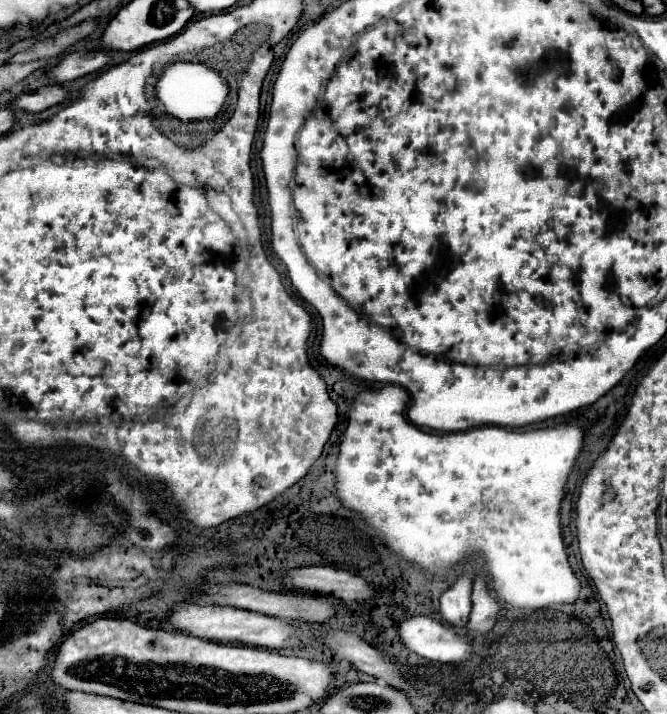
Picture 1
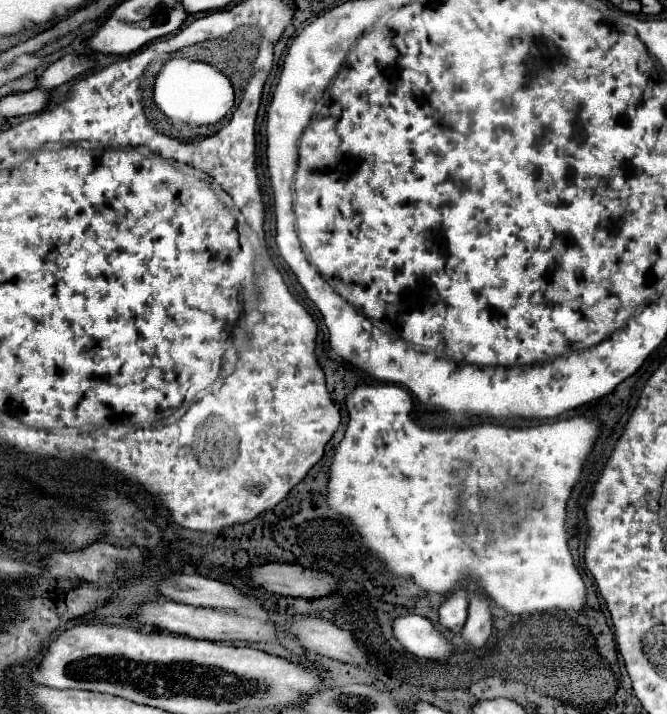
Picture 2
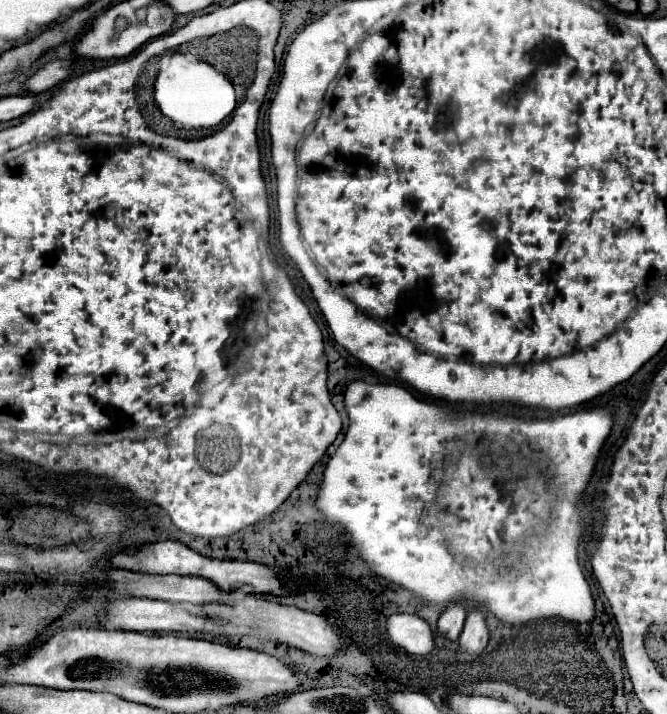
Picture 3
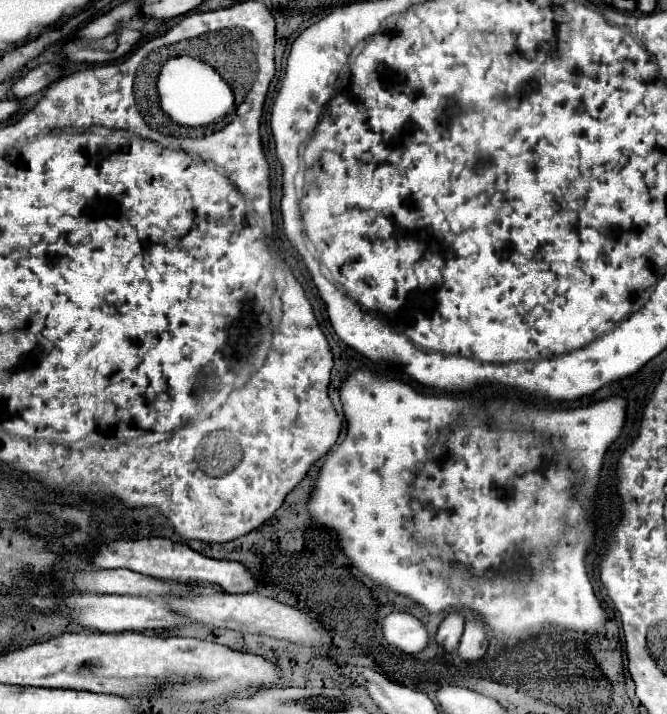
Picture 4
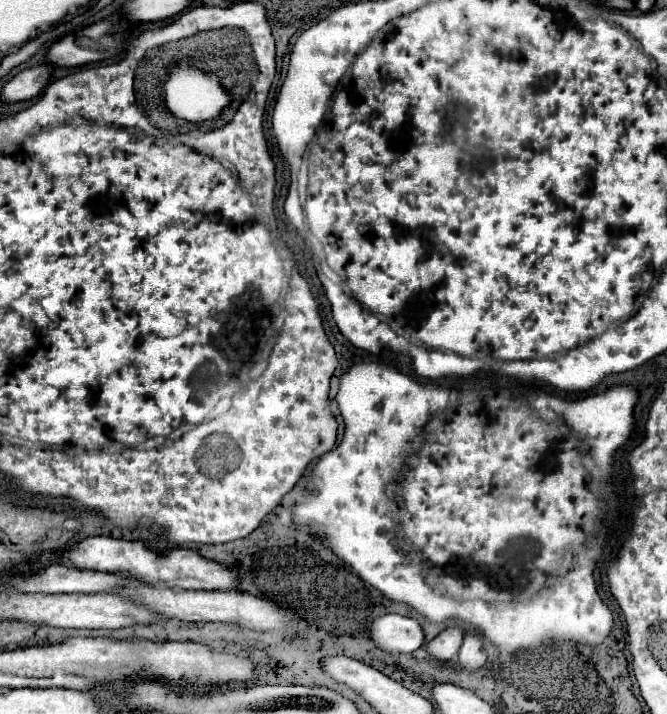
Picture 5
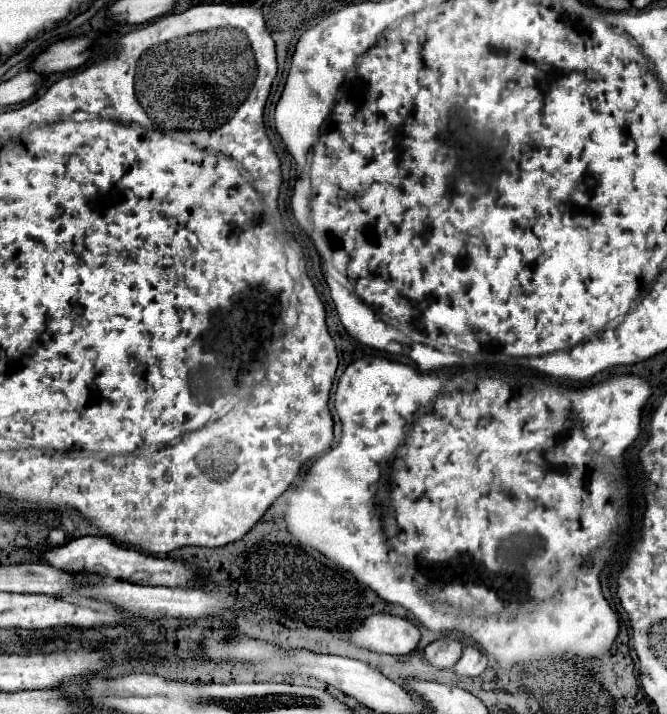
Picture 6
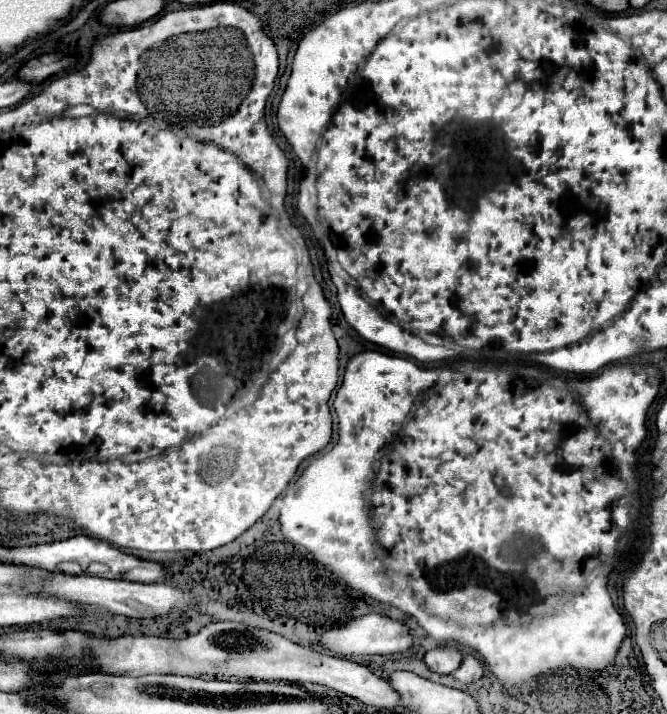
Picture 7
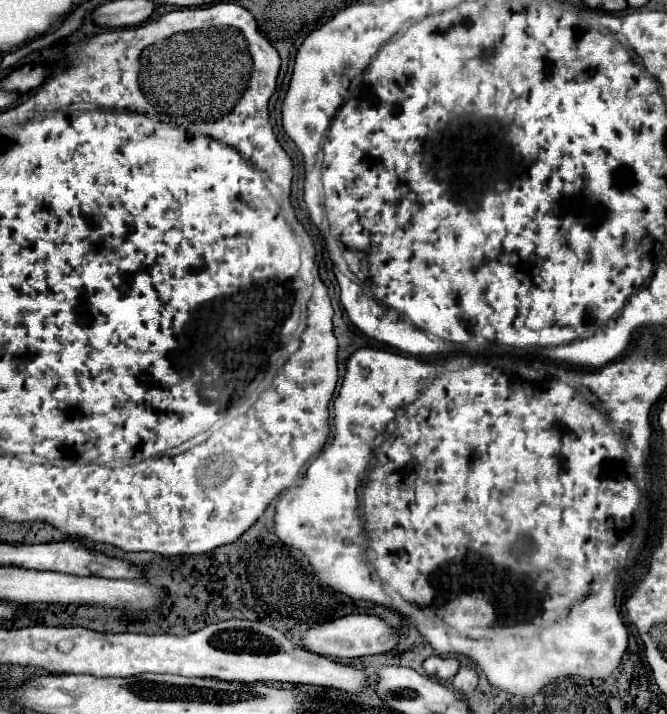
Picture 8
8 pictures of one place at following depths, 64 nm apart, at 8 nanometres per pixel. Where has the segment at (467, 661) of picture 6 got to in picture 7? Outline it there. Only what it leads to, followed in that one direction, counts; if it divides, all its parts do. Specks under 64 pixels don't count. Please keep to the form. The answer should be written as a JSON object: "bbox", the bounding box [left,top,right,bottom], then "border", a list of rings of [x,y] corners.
{"bbox":[452,654,484,684],"border":[[[466,654],[462,664],[460,664],[460,668],[452,676],[462,684],[472,684],[472,682],[482,678],[482,672],[484,672],[482,662],[474,654]]]}

